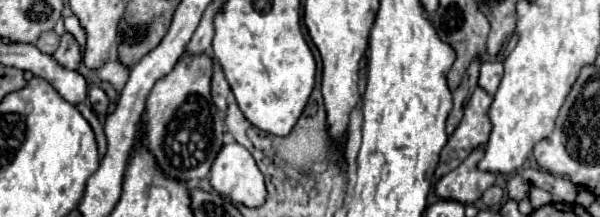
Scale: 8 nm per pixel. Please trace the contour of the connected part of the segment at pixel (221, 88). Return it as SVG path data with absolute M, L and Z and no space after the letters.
M214 59L214 73L212 73L212 101L218 109L226 109L228 101L226 101L226 95L230 91L230 85L222 73L222 67L220 63Z

